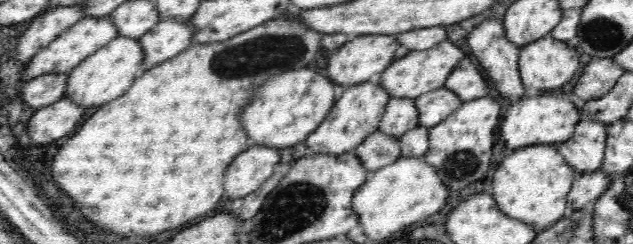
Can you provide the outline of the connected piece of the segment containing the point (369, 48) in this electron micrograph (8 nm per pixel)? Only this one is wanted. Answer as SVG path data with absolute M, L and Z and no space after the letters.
M394 35L352 37L340 49L329 55L326 67L328 78L334 84L344 87L376 80L395 61L393 55L399 47L399 42Z

